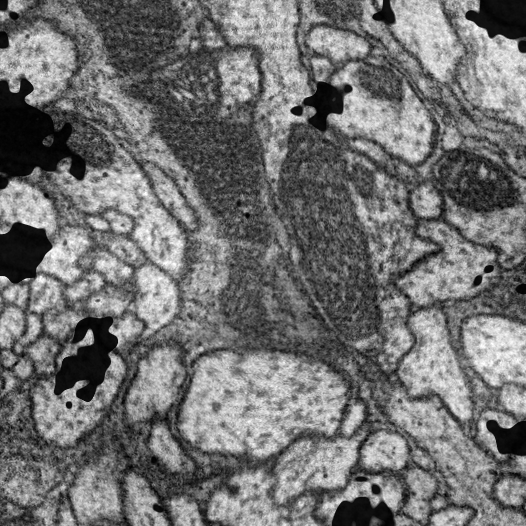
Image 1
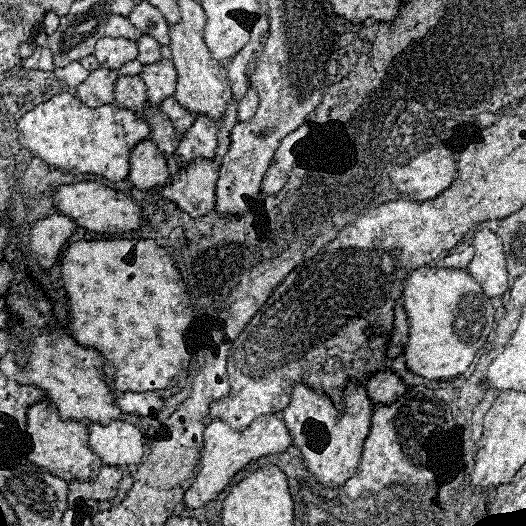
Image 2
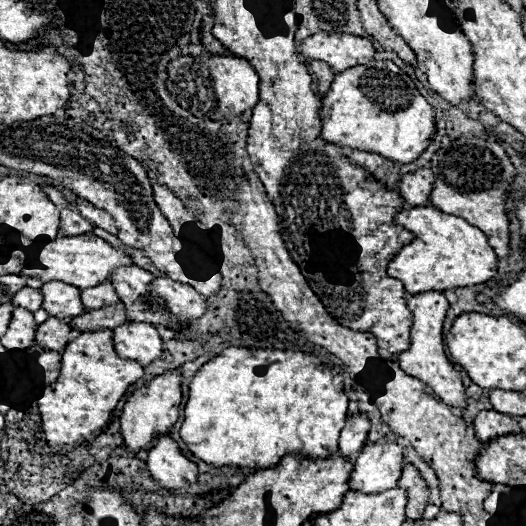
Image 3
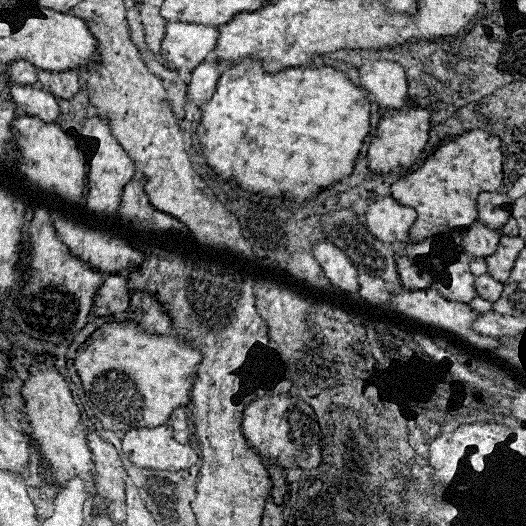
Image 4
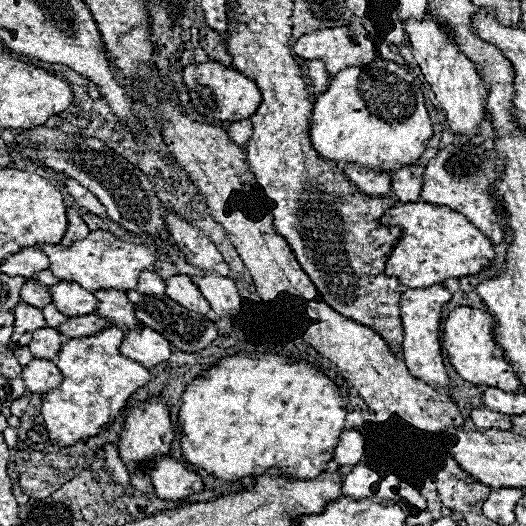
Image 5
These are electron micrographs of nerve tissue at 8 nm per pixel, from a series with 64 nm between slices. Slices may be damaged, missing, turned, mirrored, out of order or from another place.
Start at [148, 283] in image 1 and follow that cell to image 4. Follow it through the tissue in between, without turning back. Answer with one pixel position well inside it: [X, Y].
[339, 270]

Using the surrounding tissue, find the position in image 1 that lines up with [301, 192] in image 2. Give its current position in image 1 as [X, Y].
[218, 203]

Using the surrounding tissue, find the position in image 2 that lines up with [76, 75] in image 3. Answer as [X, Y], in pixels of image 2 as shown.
[377, 24]

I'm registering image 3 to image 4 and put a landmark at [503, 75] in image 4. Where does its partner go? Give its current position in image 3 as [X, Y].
[56, 504]

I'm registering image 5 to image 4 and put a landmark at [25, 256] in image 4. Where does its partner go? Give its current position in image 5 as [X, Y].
[504, 206]

